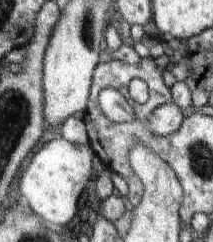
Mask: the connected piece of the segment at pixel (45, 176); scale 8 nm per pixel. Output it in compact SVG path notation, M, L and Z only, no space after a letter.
M63 137L47 141L21 171L19 194L27 199L34 215L43 222L64 226L79 213L82 205L82 193L91 187L91 170L96 154L89 144L75 144Z

